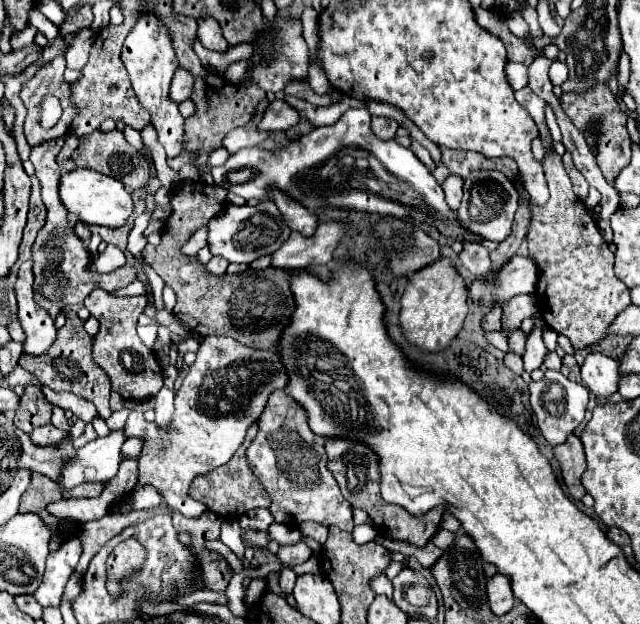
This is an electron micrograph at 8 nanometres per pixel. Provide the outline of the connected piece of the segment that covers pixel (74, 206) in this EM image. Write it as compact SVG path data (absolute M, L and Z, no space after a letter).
M74 169L70 173L64 173L60 179L60 199L70 213L76 213L80 217L80 221L88 225L104 225L112 229L122 227L134 211L134 199L126 191L122 181L92 169Z

